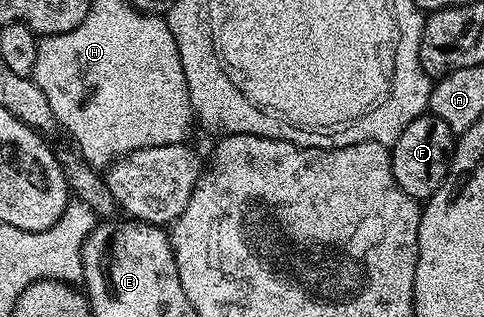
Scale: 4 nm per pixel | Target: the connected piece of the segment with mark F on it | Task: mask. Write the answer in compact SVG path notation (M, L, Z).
M430 113L417 117L417 121L413 121L413 125L409 125L409 129L405 129L405 133L401 133L401 137L397 137L397 141L389 147L395 186L413 200L430 199L445 181L456 142L456 132L451 131L441 117Z

